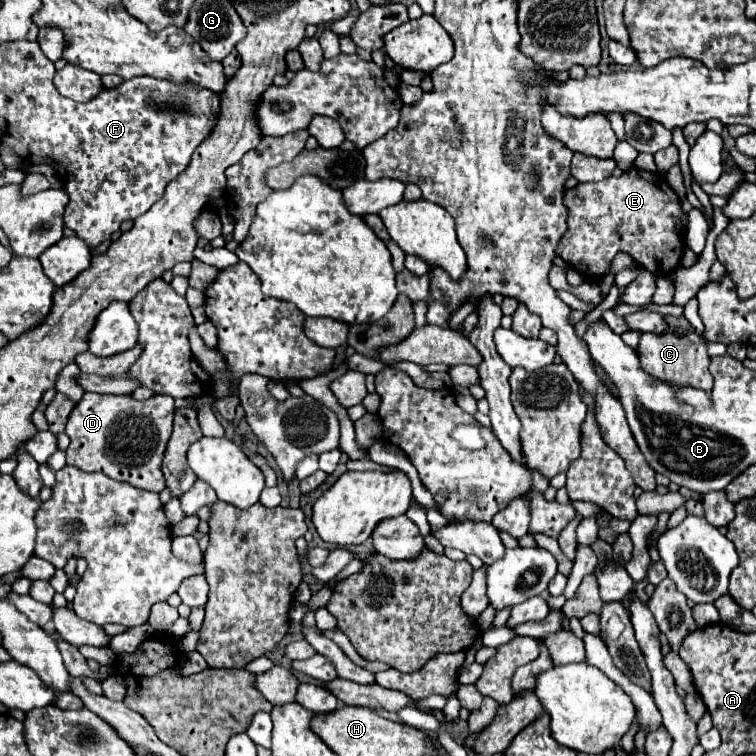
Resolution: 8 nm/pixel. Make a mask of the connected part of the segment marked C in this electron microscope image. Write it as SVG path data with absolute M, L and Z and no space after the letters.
M666 316L666 320L668 320L668 330L664 334L646 332L640 338L638 348L642 350L642 354L640 354L642 370L648 372L654 378L660 378L662 382L670 382L670 384L676 384L680 388L682 386L692 386L692 388L700 388L704 392L710 392L714 380L708 372L710 356L706 352L706 344L692 330L692 326L688 324L688 320L684 316L682 318Z

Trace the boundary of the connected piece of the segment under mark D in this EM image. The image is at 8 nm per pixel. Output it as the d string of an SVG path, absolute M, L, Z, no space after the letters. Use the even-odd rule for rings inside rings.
M86 392L66 420L64 432L70 438L66 464L86 472L102 472L118 482L128 482L148 492L162 492L166 484L160 464L172 434L172 418L174 398L166 394L134 400L132 396Z

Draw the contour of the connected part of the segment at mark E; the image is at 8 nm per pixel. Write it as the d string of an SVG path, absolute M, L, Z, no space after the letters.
M632 168L626 170L620 178L610 176L600 182L578 184L576 188L566 190L564 200L568 208L568 230L566 236L562 236L562 242L558 242L556 256L560 256L568 266L578 270L588 282L598 284L600 278L610 274L610 264L618 252L630 254L640 268L650 270L654 276L668 276L680 266L686 248L684 234L680 234L680 228L686 228L688 216L680 206L680 198L668 186L664 176Z

